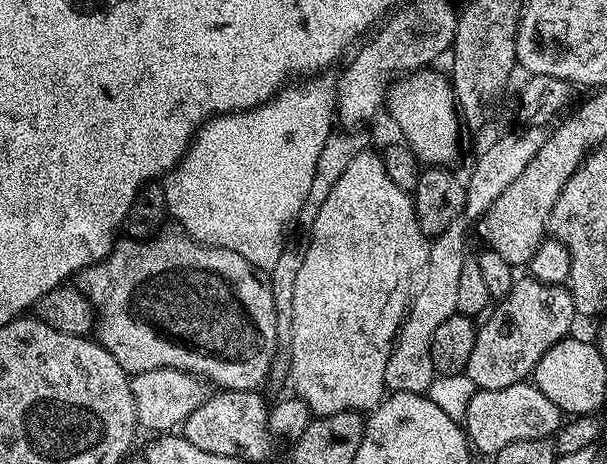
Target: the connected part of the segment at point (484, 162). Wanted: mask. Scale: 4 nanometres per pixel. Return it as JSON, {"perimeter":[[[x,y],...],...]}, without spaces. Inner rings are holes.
{"perimeter":[[[527,126],[519,129],[523,130],[497,139],[492,146],[487,146],[480,152],[471,175],[466,175],[465,178],[467,195],[463,216],[453,220],[453,224],[449,224],[445,232],[434,235],[430,243],[427,265],[421,274],[423,283],[410,299],[407,312],[403,315],[403,323],[395,335],[395,345],[391,347],[389,364],[385,364],[385,384],[388,391],[427,394],[432,380],[436,378],[431,355],[433,332],[437,332],[440,324],[457,312],[457,287],[461,264],[465,260],[463,249],[467,246],[467,222],[478,223],[483,213],[493,204],[493,200],[497,200],[497,196],[505,188],[509,188],[509,184],[521,174],[525,164],[529,164],[529,160],[533,160],[533,156],[541,152],[541,144],[545,144],[547,139],[548,131],[544,127]]]}

